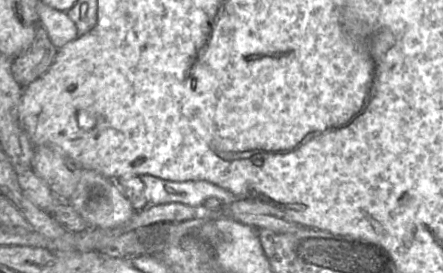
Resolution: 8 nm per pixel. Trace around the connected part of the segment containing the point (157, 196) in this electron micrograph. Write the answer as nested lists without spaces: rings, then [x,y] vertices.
[[[150,175],[139,176],[144,185],[148,205],[181,203],[195,207],[208,198],[219,199],[223,206],[238,199],[232,192],[208,181],[169,181]]]

